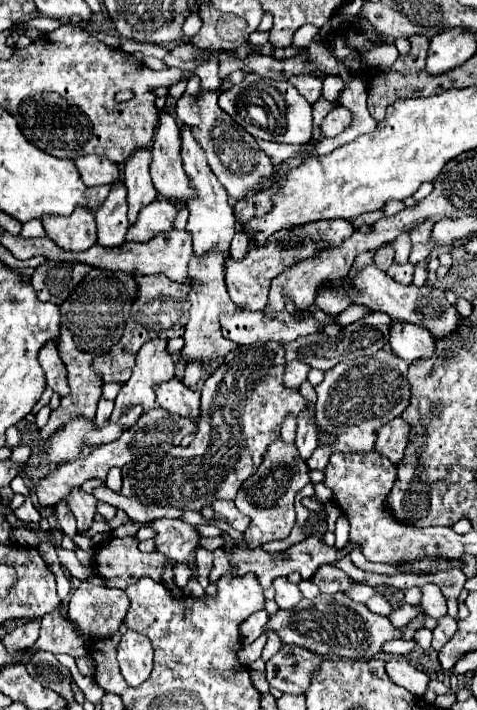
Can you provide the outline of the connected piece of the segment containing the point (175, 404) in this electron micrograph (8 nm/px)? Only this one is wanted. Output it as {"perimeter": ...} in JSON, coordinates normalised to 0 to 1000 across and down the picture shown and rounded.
{"perimeter":[[[361,534],[331,545],[331,570],[352,582],[411,593],[419,587],[419,559],[415,551],[394,548],[382,537]]]}

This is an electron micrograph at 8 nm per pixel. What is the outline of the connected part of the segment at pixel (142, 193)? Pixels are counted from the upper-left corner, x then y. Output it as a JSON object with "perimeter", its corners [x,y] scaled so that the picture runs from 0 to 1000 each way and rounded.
{"perimeter":[[[314,210],[285,213],[260,235],[260,261],[268,266],[268,311],[281,317],[298,292],[331,280],[331,266],[314,249]]]}

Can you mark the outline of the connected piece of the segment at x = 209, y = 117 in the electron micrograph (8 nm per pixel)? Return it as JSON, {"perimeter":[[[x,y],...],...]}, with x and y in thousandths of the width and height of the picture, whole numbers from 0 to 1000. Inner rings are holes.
{"perimeter":[[[411,106],[398,108],[390,131],[382,134],[382,139],[373,139],[369,162],[390,176],[407,176],[407,182],[415,182],[415,199],[423,199],[436,232],[449,241],[449,246],[482,246],[491,238],[512,246],[524,246],[524,244],[549,246],[549,252],[574,249],[574,241],[579,241],[574,227],[537,204],[532,193],[516,187],[516,182],[507,182],[495,170],[486,170],[478,159],[461,154],[457,131],[440,125],[423,125],[419,111]]]}

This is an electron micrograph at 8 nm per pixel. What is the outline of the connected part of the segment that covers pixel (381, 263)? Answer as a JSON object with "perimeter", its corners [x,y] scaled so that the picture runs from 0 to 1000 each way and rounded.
{"perimeter":[[[801,348],[784,356],[784,373],[797,382],[809,382],[822,373],[822,365],[826,365],[826,351],[822,348]]]}

